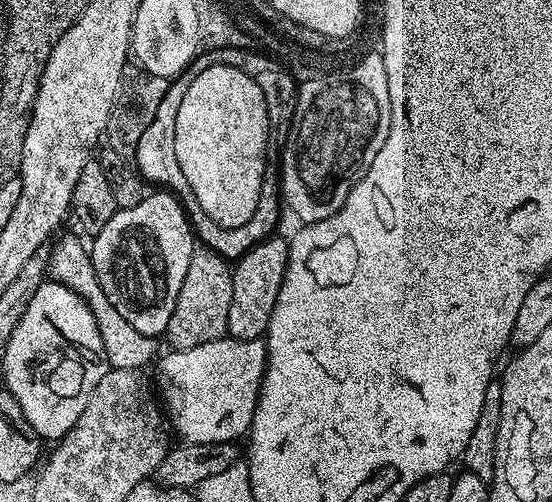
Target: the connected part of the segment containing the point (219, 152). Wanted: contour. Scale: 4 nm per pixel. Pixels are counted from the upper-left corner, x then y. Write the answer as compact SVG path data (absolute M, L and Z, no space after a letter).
M232 64L212 66L211 72L200 76L199 79L189 84L187 97L181 98L181 102L177 106L177 134L173 142L173 150L177 150L177 162L181 166L181 174L185 174L185 179L189 182L189 190L193 190L193 198L197 198L197 202L201 202L201 210L205 210L205 214L209 218L213 218L213 222L217 222L217 226L220 224L243 224L243 220L247 220L247 216L251 216L251 208L255 208L255 196L259 196L259 168L263 168L263 163L267 161L268 126L265 94L261 94L261 86L257 86L252 73L237 70Z

